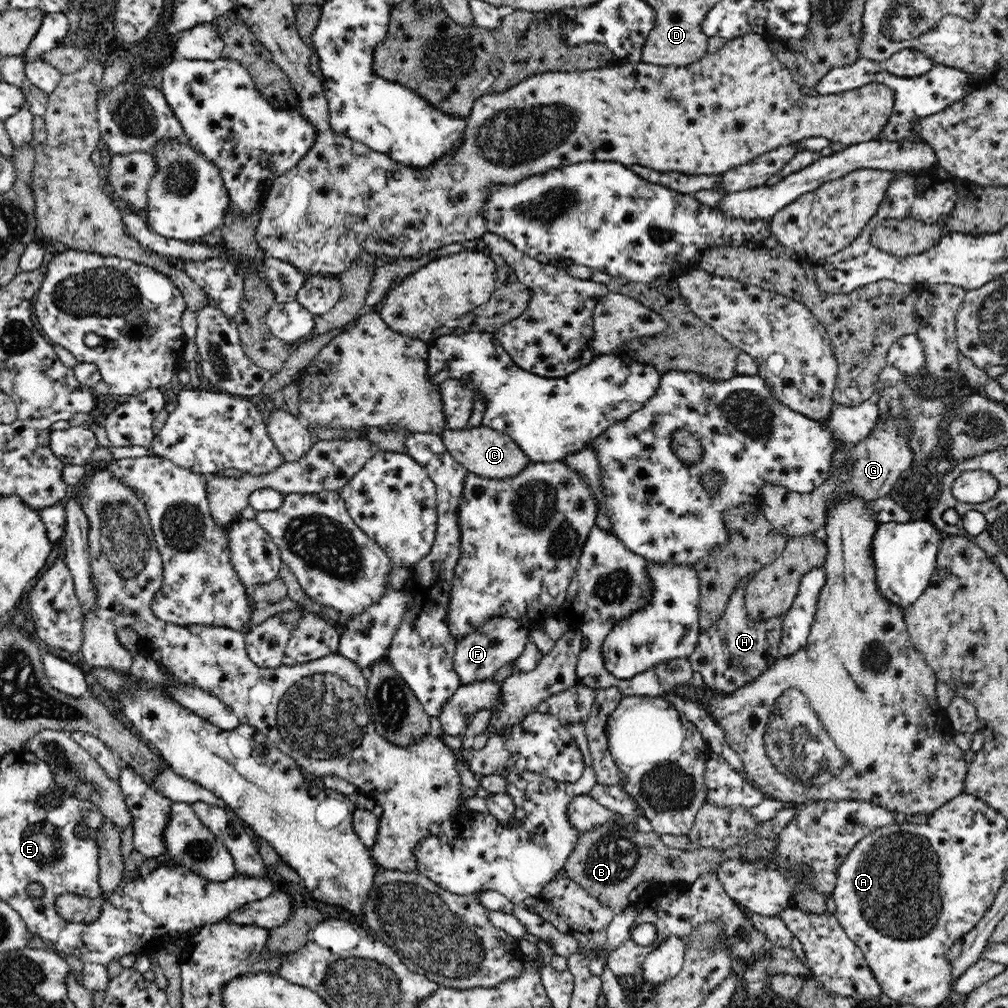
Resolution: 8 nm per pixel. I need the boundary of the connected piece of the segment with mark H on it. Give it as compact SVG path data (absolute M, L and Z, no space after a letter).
M742 578L716 624L699 635L698 645L688 658L692 669L704 678L704 688L713 688L726 695L732 695L740 687L754 682L779 659L782 636L783 615L769 618L763 623L750 620L745 606L745 586L750 578Z

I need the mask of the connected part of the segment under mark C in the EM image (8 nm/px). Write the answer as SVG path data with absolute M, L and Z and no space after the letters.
M482 424L460 430L448 428L440 434L440 437L450 455L457 459L462 466L465 466L468 472L482 478L506 480L507 478L516 477L518 473L522 473L522 470L525 470L526 466L529 466L530 462L532 462L509 435Z

